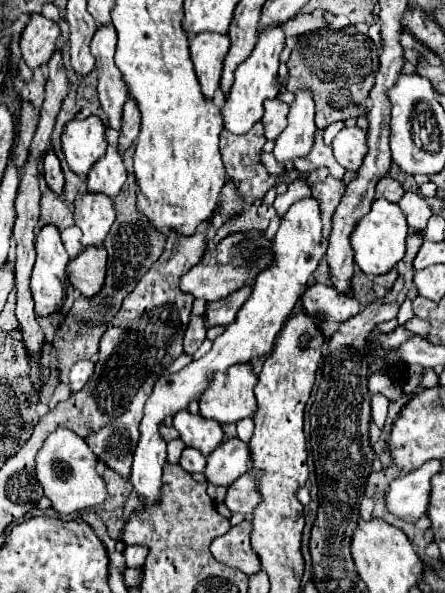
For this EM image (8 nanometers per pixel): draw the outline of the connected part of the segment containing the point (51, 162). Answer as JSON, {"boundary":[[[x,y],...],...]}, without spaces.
{"boundary":[[[49,149],[43,157],[43,177],[47,181],[47,185],[57,193],[61,195],[63,193],[63,171],[61,171],[61,163],[55,155],[53,149]]]}

